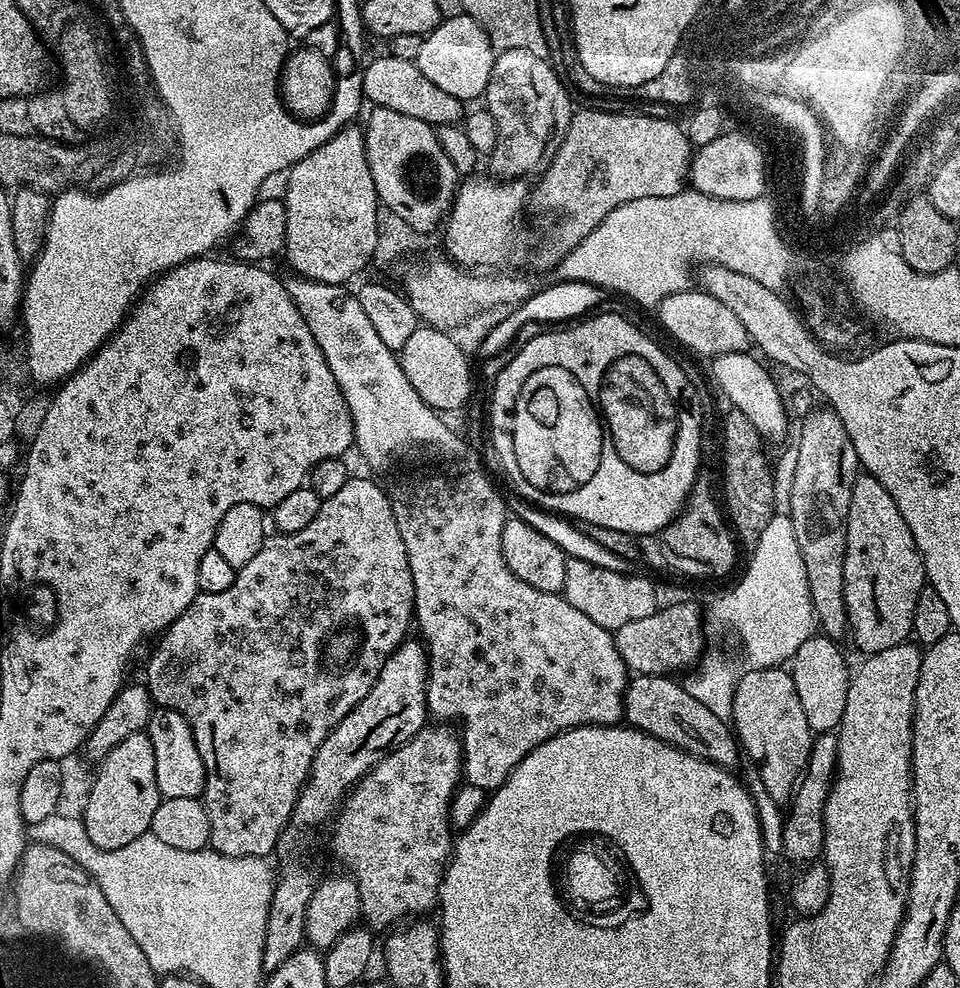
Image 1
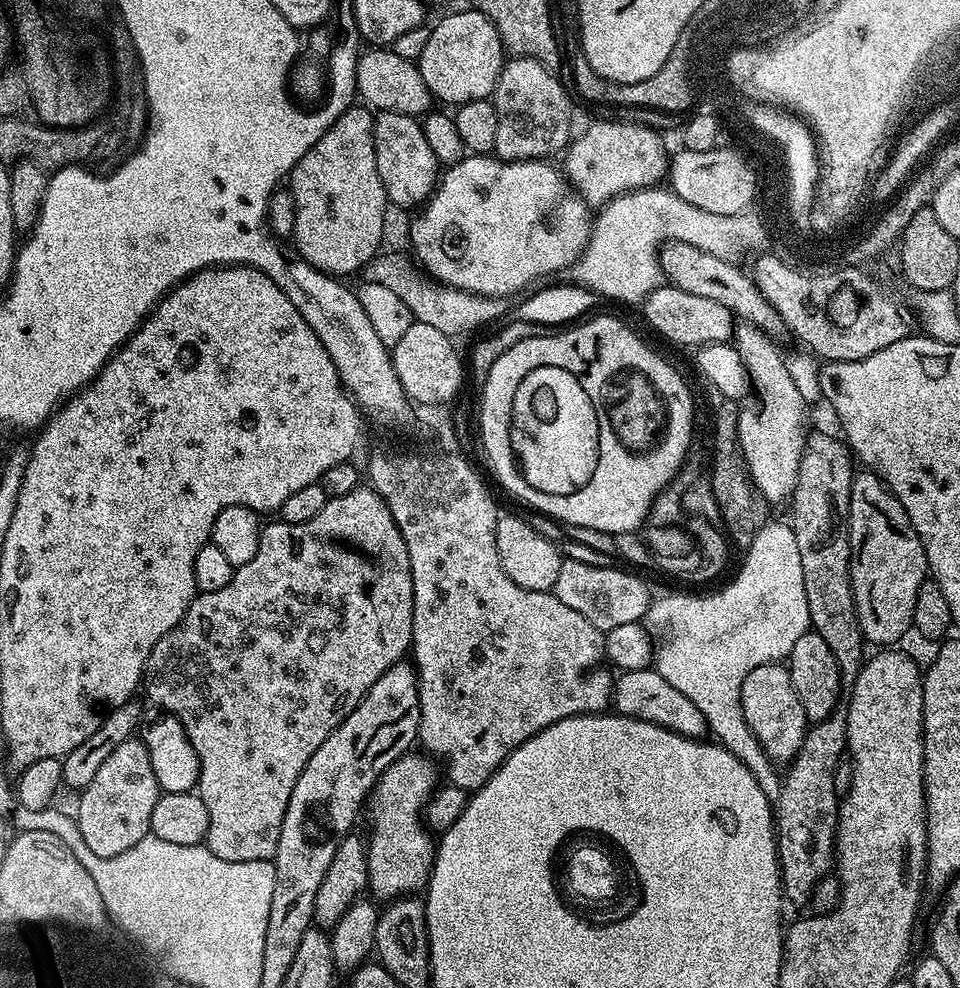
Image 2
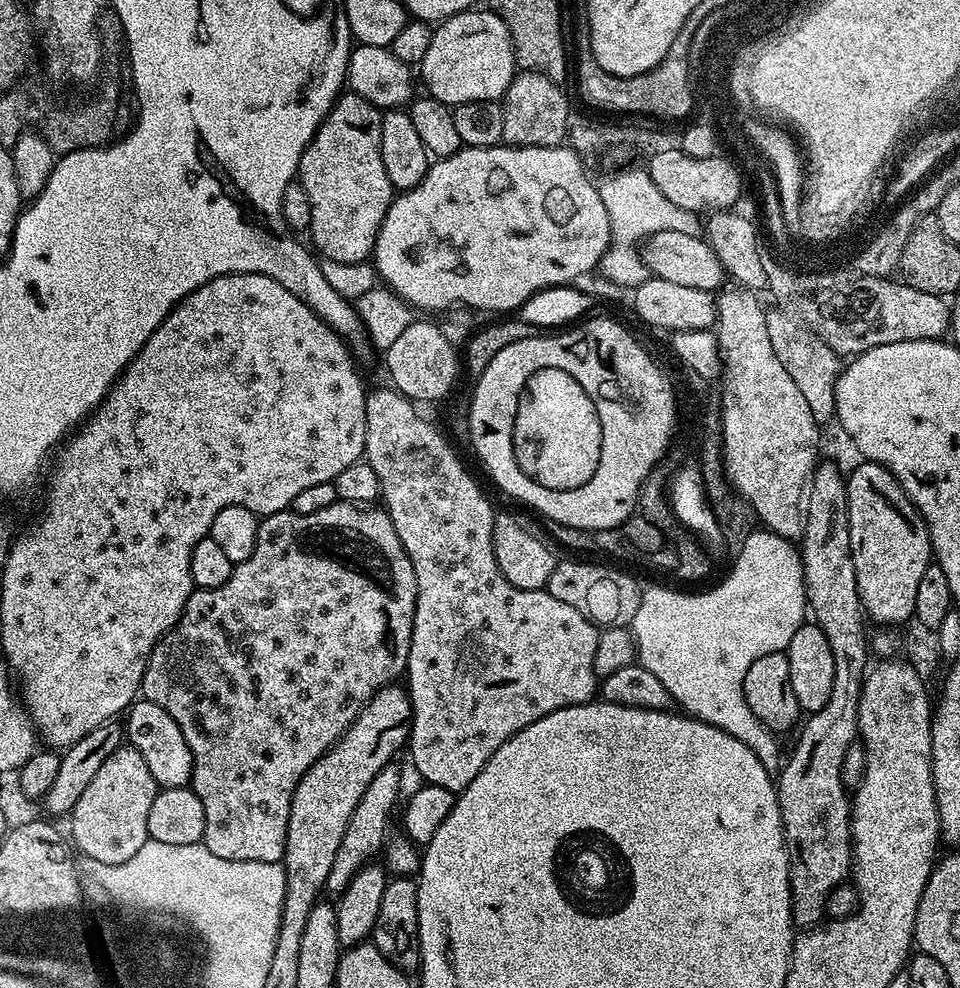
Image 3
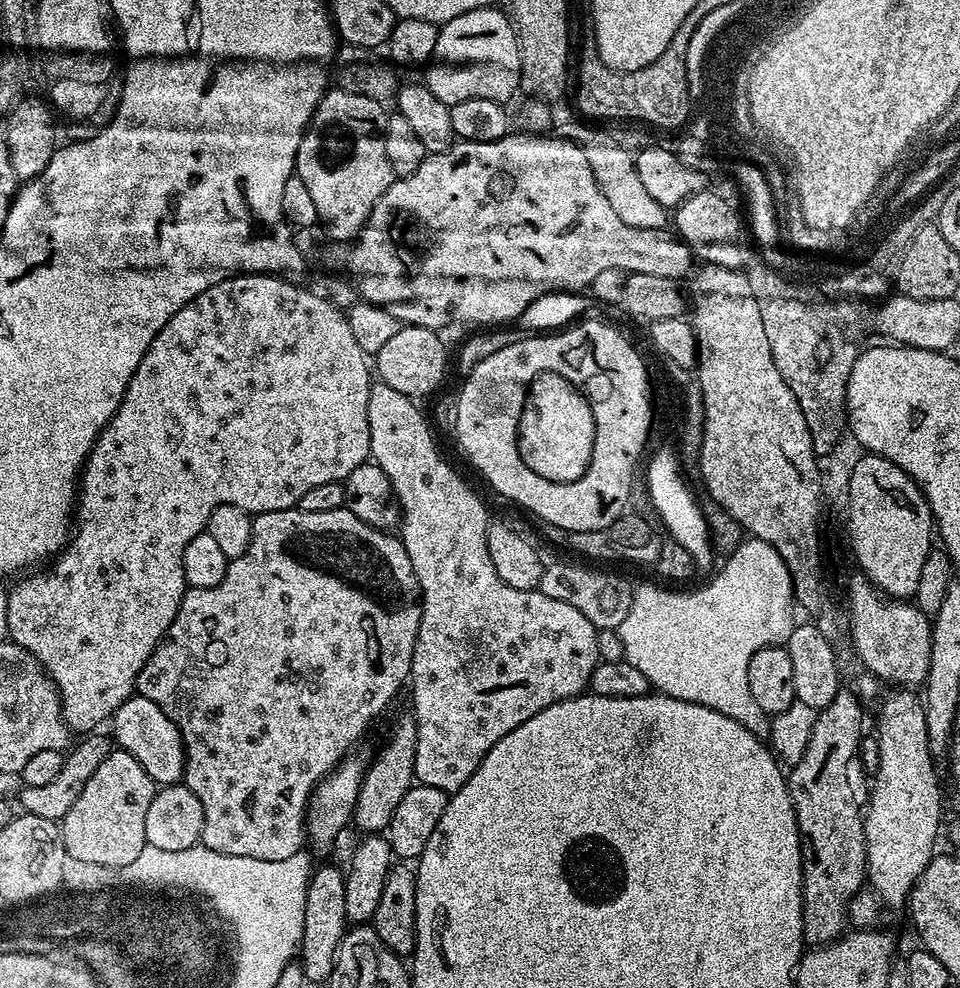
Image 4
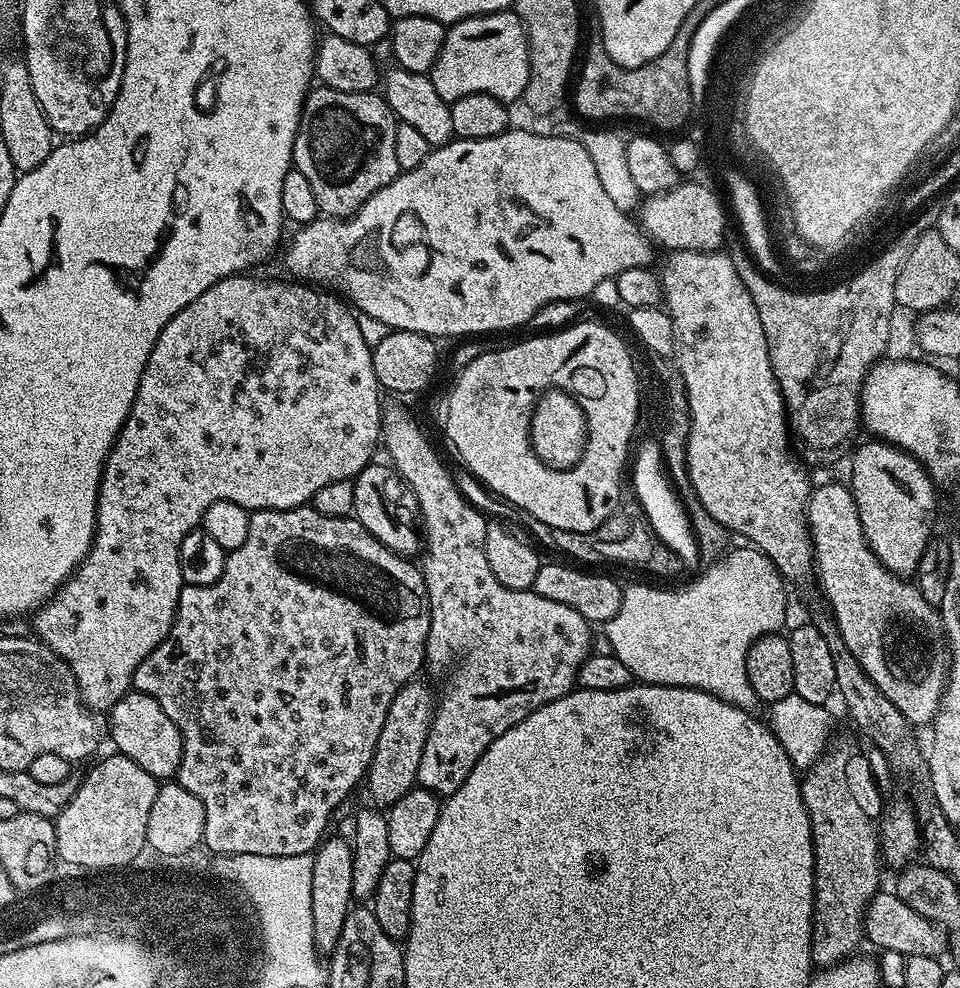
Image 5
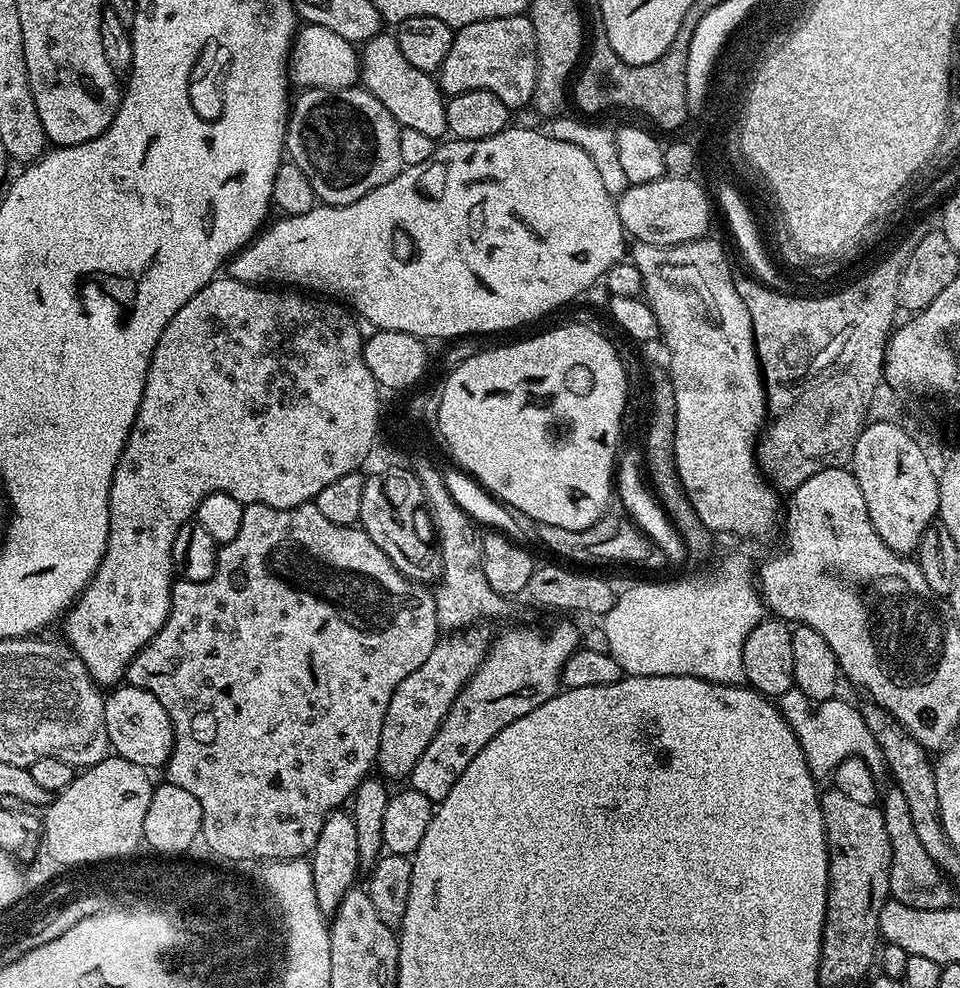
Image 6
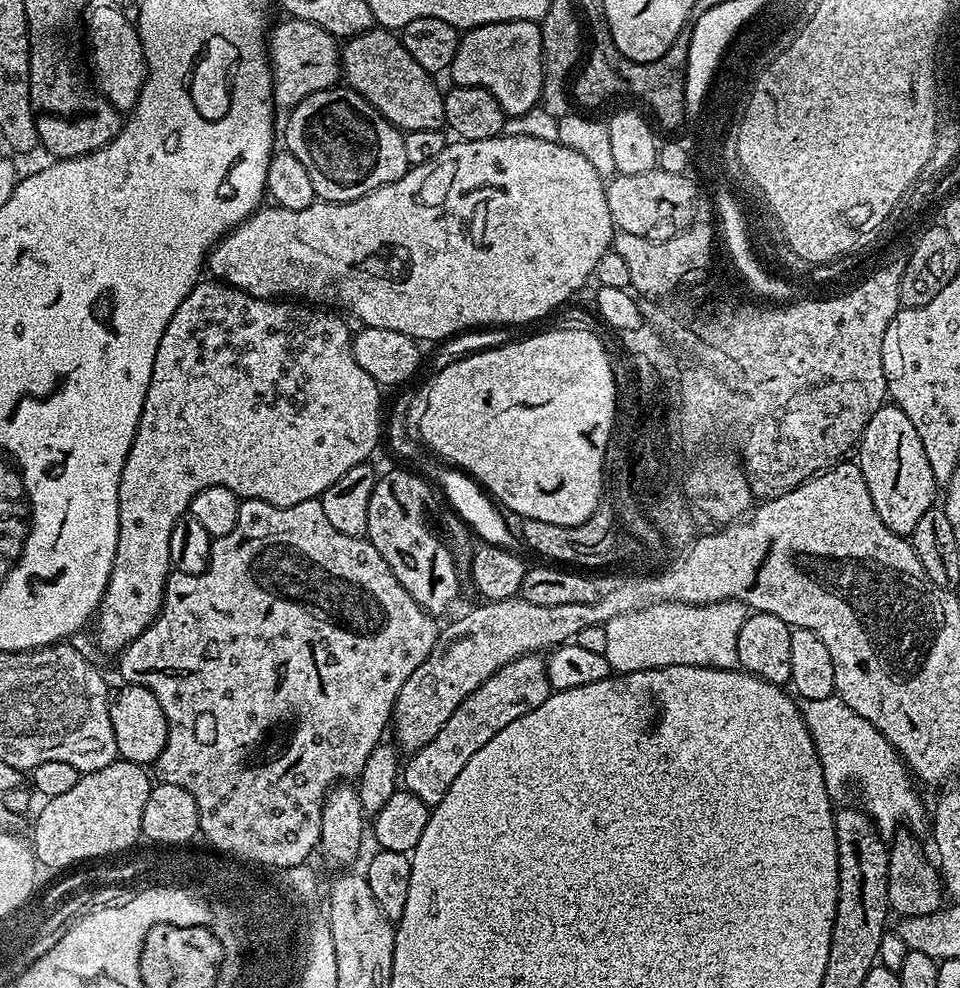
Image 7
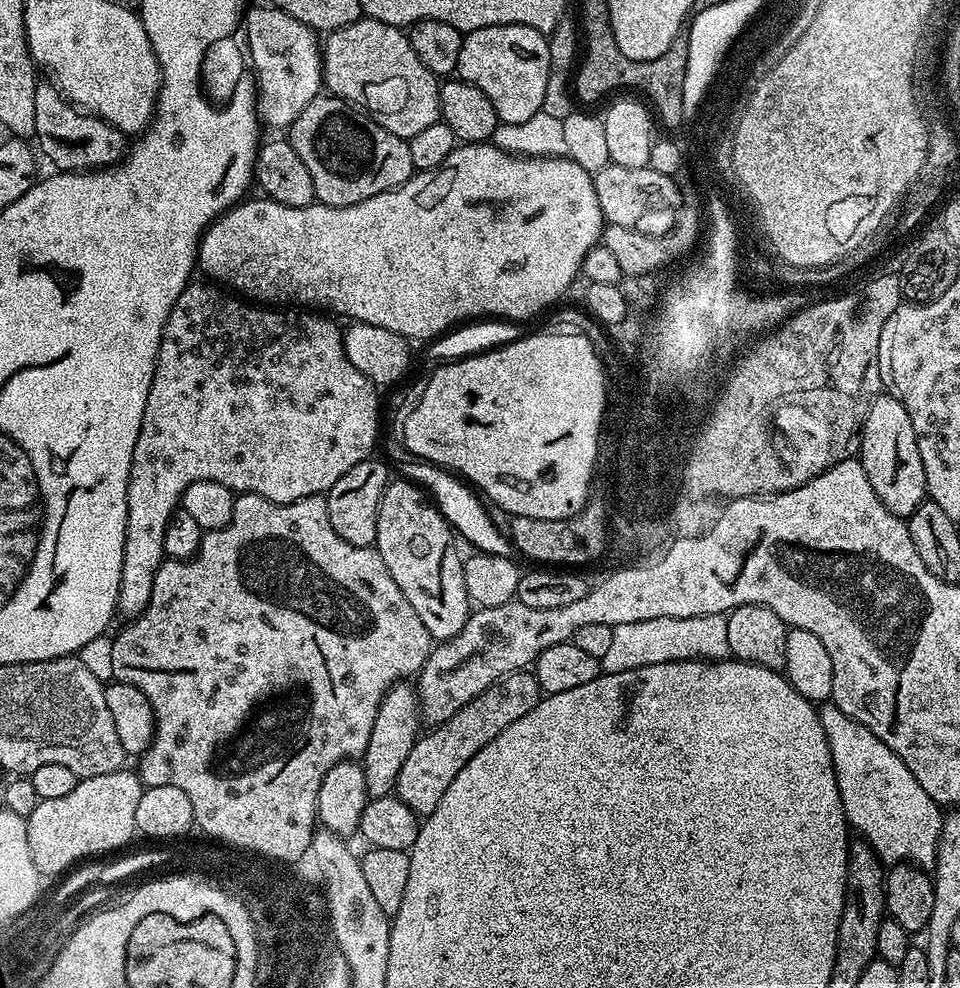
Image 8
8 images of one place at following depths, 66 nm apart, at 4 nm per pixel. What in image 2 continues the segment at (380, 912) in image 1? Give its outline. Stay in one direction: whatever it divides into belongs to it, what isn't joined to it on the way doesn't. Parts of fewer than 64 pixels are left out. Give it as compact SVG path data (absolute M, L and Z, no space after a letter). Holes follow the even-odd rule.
M412 755L400 756L380 775L366 804L366 816L368 812L372 823L372 833L366 836L368 888L380 902L391 902L401 894L419 893L428 883L432 859L436 857L433 833L422 819L424 806L438 787L436 768L432 765L435 763L427 755Z

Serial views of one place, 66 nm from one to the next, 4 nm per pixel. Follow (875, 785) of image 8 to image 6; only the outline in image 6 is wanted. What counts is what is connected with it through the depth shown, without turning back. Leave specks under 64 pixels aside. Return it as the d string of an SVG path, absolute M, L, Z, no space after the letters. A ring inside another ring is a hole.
M794 686L776 702L784 720L794 730L795 737L802 746L803 756L812 775L817 778L829 777L844 759L854 756L864 759L865 764L875 772L885 767L881 747L878 746L874 734L871 734L870 728L866 726L861 709L841 698L835 696L826 700L810 699L800 688Z

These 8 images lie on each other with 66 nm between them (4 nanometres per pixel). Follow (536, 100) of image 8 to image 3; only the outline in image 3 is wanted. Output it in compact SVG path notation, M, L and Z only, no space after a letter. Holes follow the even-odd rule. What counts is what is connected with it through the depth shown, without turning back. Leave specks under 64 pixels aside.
M469 10L459 12L448 20L441 20L433 27L430 47L426 49L426 58L418 65L418 76L424 79L427 95L438 102L449 106L464 103L476 103L483 100L499 101L506 94L510 82L515 78L518 65L516 51L510 38L510 30L506 22L497 12L491 10Z

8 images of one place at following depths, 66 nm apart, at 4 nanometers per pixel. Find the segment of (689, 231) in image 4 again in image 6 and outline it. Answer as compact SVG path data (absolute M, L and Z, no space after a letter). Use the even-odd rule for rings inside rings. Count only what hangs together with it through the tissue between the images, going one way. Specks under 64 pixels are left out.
M663 175L659 180L634 184L619 193L616 200L618 218L625 233L633 241L658 246L685 244L691 240L701 240L709 235L714 204L704 193L704 188L691 176Z

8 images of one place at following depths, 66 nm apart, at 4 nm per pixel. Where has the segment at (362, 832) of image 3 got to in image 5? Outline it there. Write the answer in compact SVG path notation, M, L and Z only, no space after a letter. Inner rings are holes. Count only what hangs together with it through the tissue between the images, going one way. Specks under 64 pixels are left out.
M420 678L412 680L394 694L394 702L390 702L390 710L386 710L386 722L382 722L382 734L378 734L378 746L374 746L366 785L372 799L369 801L381 810L391 808L402 794L417 787L418 762L422 762L422 750L426 746L426 734L430 734L434 711L434 692L422 681Z

